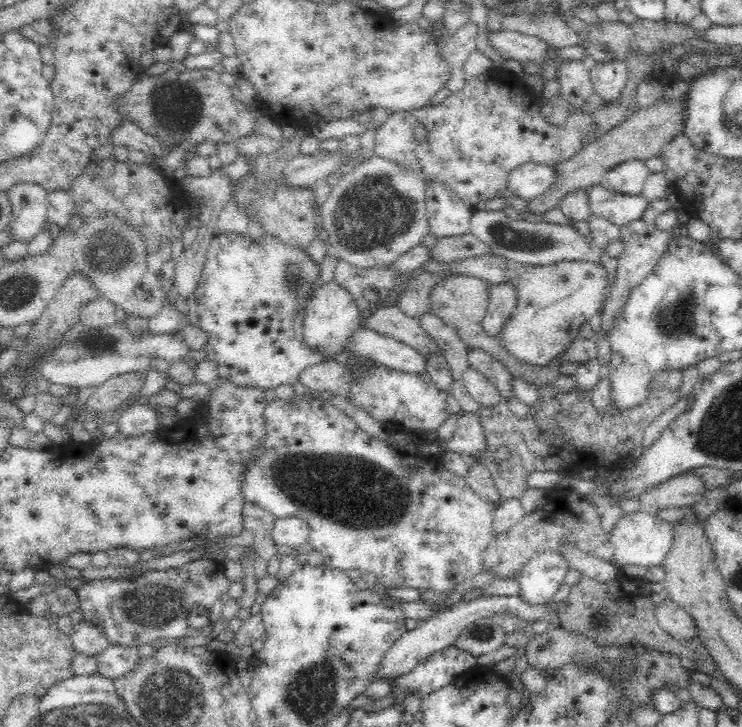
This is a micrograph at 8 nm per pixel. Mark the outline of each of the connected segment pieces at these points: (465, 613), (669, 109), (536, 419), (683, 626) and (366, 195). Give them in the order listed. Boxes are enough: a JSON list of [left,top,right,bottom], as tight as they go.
[[379,596,560,679],[527,99,684,214],[477,383,680,501],[655,599,697,642],[320,154,429,267]]

